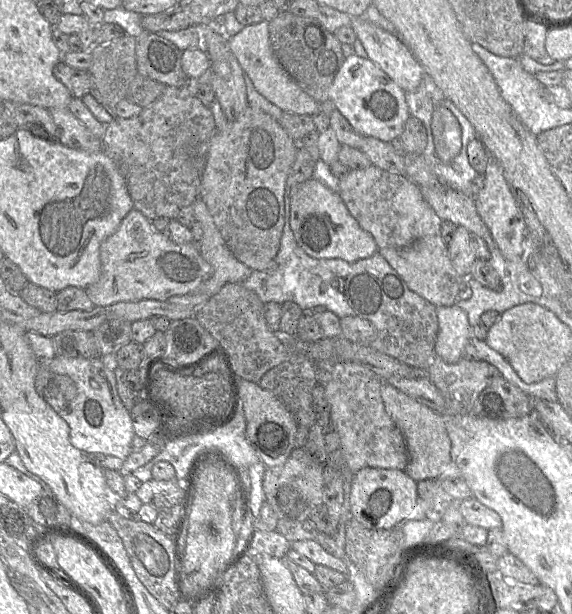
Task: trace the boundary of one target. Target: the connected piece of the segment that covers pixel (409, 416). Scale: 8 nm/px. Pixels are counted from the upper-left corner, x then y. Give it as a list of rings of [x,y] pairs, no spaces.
[[[386,382],[382,384],[381,397],[387,414],[401,430],[406,443],[409,461],[405,473],[416,482],[460,478],[460,471],[451,457],[446,418]]]

